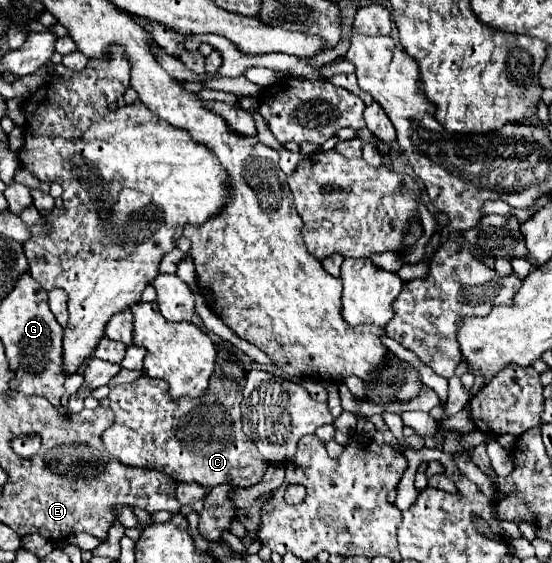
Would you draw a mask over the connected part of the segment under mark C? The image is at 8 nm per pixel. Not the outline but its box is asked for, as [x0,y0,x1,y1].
[103,345,269,487]

